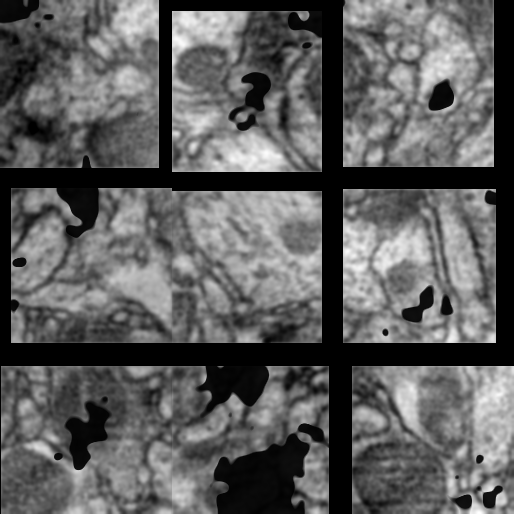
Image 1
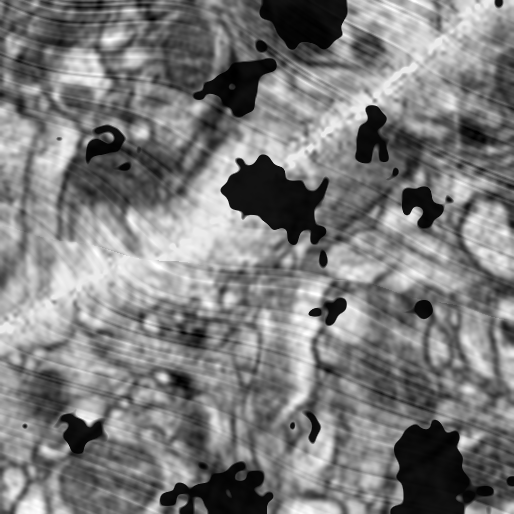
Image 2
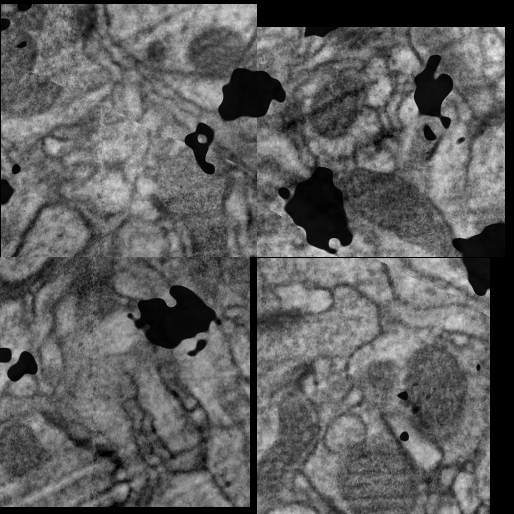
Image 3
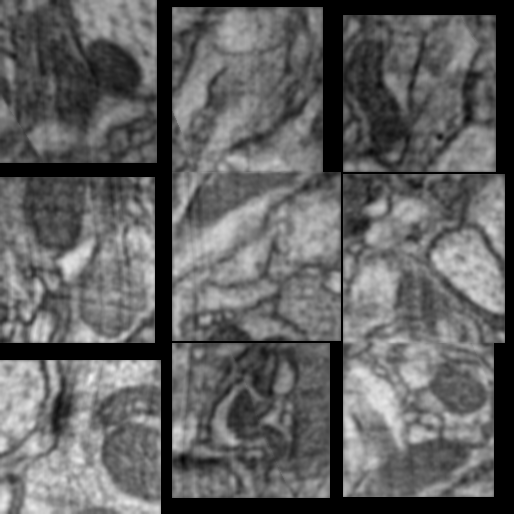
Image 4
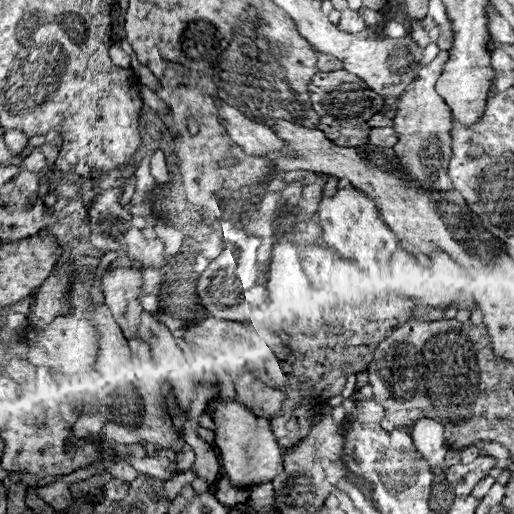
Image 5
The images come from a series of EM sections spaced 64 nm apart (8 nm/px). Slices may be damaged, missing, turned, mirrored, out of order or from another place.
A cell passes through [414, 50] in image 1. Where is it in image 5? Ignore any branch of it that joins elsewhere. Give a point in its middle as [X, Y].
[418, 0]

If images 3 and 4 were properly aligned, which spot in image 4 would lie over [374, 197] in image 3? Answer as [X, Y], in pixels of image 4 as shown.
[425, 464]

